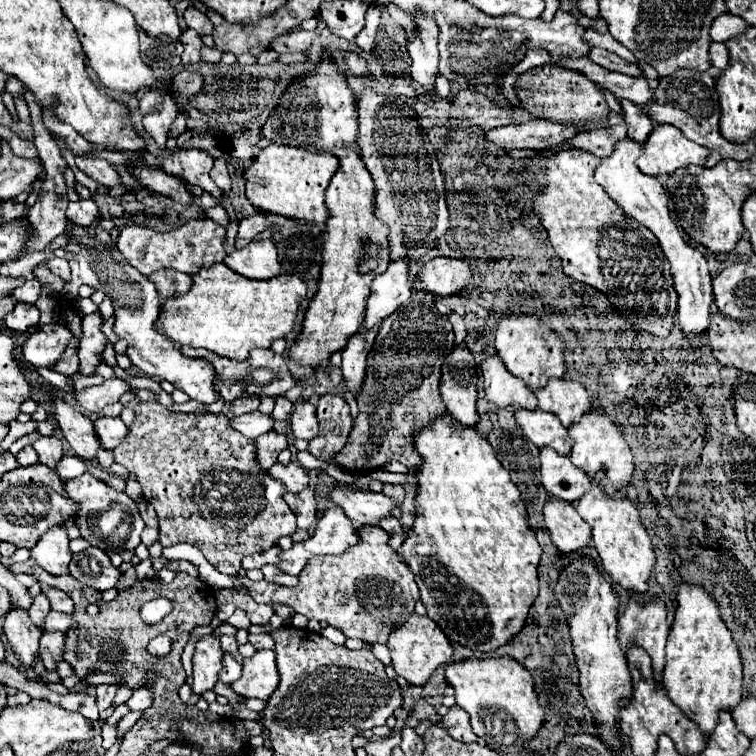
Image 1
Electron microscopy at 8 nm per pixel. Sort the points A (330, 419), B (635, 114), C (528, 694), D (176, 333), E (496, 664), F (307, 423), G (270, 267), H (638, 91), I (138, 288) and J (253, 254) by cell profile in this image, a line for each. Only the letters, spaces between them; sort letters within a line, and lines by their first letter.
A
B
C E
D
F
G J
H
I

